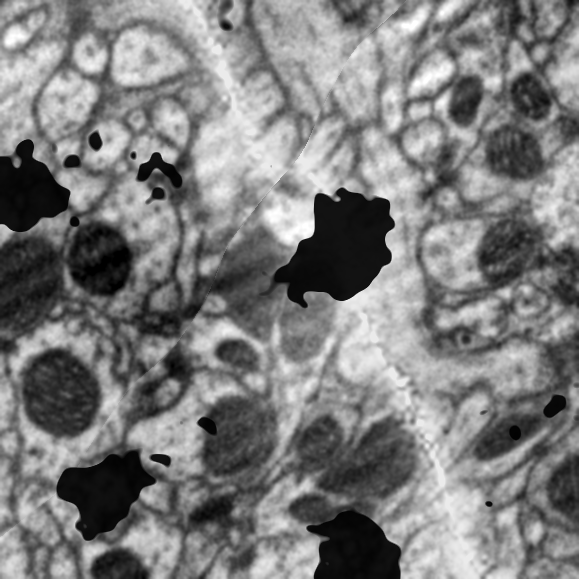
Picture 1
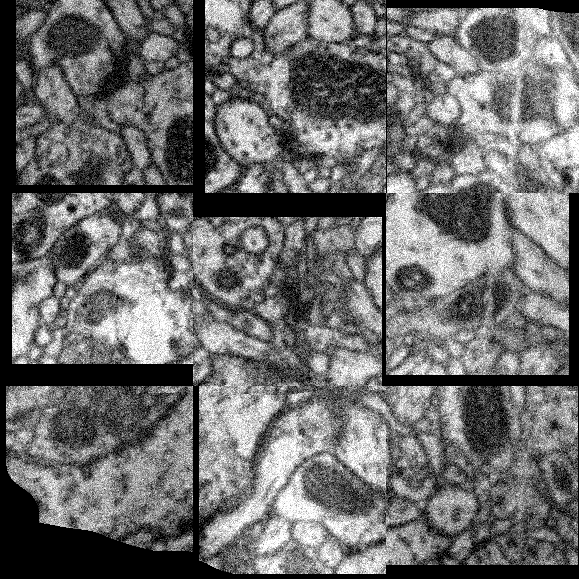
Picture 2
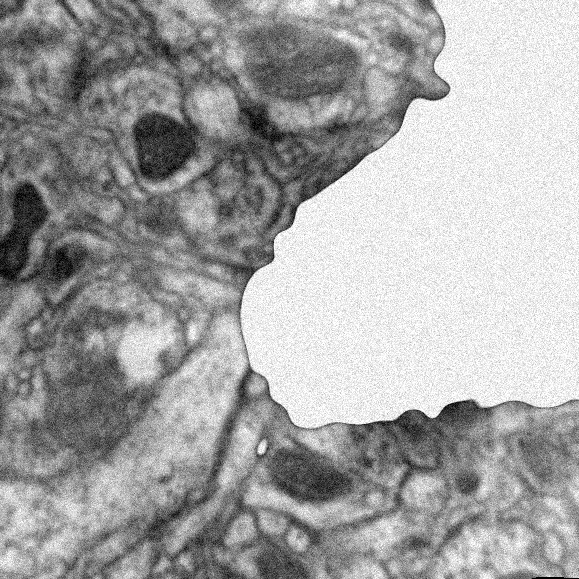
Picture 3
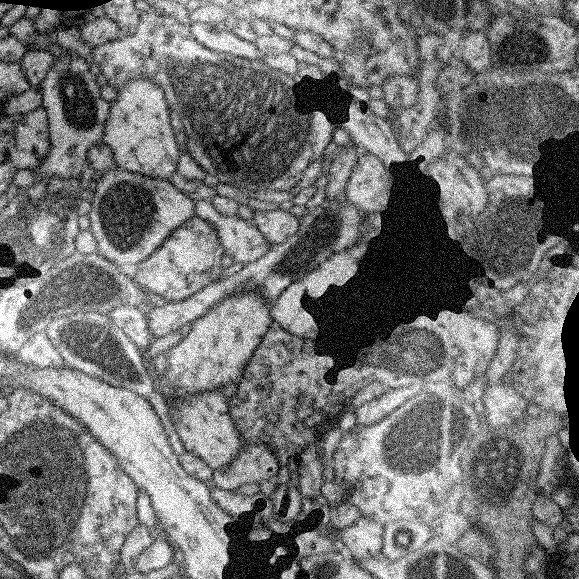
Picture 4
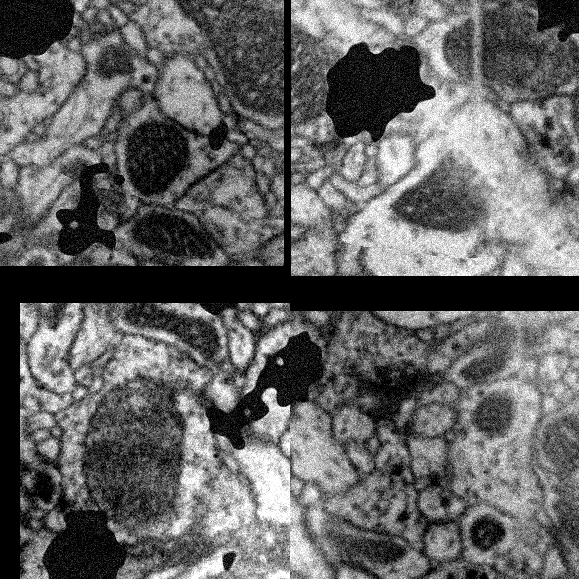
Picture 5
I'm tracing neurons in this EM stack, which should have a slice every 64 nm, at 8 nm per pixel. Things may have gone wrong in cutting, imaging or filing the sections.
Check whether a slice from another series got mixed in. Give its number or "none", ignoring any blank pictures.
1

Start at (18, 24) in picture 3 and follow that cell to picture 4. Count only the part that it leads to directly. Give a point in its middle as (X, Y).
(7, 80)

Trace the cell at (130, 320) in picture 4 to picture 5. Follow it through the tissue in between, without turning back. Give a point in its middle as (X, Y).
(241, 343)

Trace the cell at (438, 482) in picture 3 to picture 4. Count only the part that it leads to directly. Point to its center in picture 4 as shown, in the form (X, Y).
(365, 537)

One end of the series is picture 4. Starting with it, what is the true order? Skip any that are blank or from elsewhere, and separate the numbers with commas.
4, 5, 3, 2

